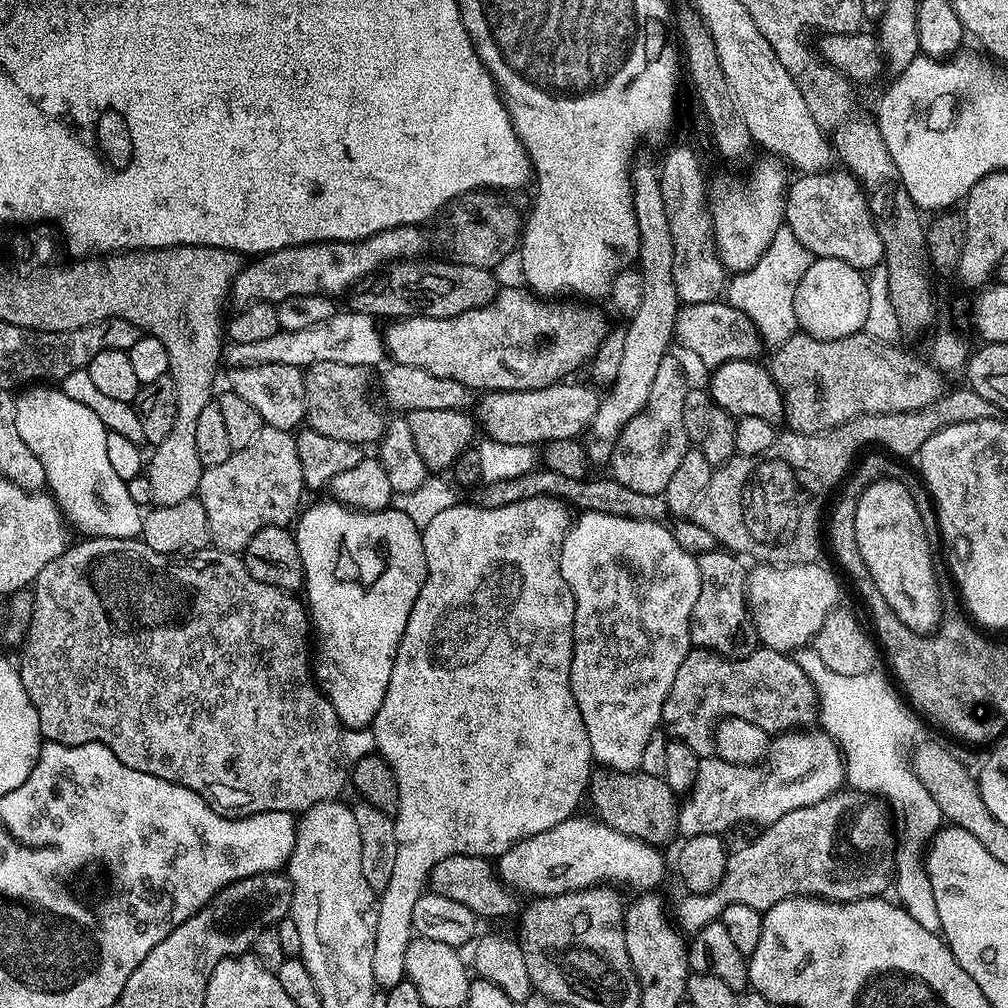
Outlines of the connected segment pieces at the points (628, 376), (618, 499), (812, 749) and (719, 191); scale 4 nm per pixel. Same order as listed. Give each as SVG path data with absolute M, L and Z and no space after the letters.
M637 167L632 177L632 198L634 214L638 218L640 259L638 271L642 274L642 302L638 310L627 321L624 328L626 346L612 387L601 399L597 413L590 425L592 437L586 440L586 453L593 465L607 465L620 432L635 416L641 415L648 407L650 386L654 386L654 374L662 358L669 355L668 343L673 343L676 330L676 313L682 305L678 290L674 290L674 242L670 238L670 222L660 189L657 169Z
M540 466L517 477L486 482L475 491L474 502L477 507L497 509L501 506L510 506L514 502L522 502L526 498L555 496L567 502L576 510L597 512L598 514L614 514L614 518L634 518L638 522L664 524L670 530L670 534L674 534L674 542L678 542L678 546L682 546L682 550L691 552L695 557L701 556L703 552L717 551L718 545L714 534L709 534L706 529L698 526L698 522L694 522L691 518L673 516L663 495L638 494L638 490L630 490L630 486L622 486L622 482L613 480L611 475L608 474L604 474L601 480L592 479L566 478L566 474L554 474L554 470Z
M812 730L781 731L767 745L768 773L765 774L764 781L761 782L760 789L757 792L752 792L751 786L744 784L744 776L740 773L743 771L737 765L727 764L719 758L701 759L692 791L687 793L685 799L688 801L685 804L683 801L680 808L679 835L687 838L701 836L702 834L710 834L711 836L724 834L727 828L734 827L739 820L745 820L748 824L767 826L778 822L778 818L782 818L782 814L790 814L790 810L798 810L802 806L817 804L822 798L841 791L843 784L840 783L845 783L846 780L846 765L840 751L840 745L823 730L808 731Z
M776 158L760 160L748 180L724 180L710 196L710 221L716 255L729 273L749 272L767 252L775 232L785 223L785 165Z

